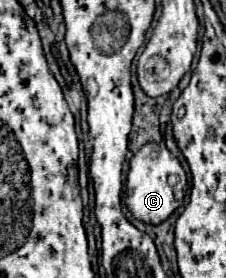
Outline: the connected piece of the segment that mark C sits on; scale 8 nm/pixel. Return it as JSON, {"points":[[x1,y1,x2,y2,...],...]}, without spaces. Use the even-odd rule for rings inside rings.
{"points":[[149,142,131,158,125,186,127,191,125,204,127,204,129,212,145,224,161,224,177,210,179,204,175,200,175,194,182,191,182,188,183,192,184,188,187,188,187,175,181,162,167,150,167,146,163,142,159,142,159,144],[171,174,179,176,179,182,175,186,170,186,167,182,167,178]]}

